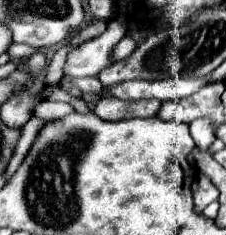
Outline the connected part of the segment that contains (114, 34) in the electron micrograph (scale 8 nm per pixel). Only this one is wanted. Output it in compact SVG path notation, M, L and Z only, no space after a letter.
M112 20L102 36L70 50L68 60L64 64L64 74L74 78L82 76L96 78L106 66L112 64L112 50L124 36L126 36L126 26L120 24L118 20Z

